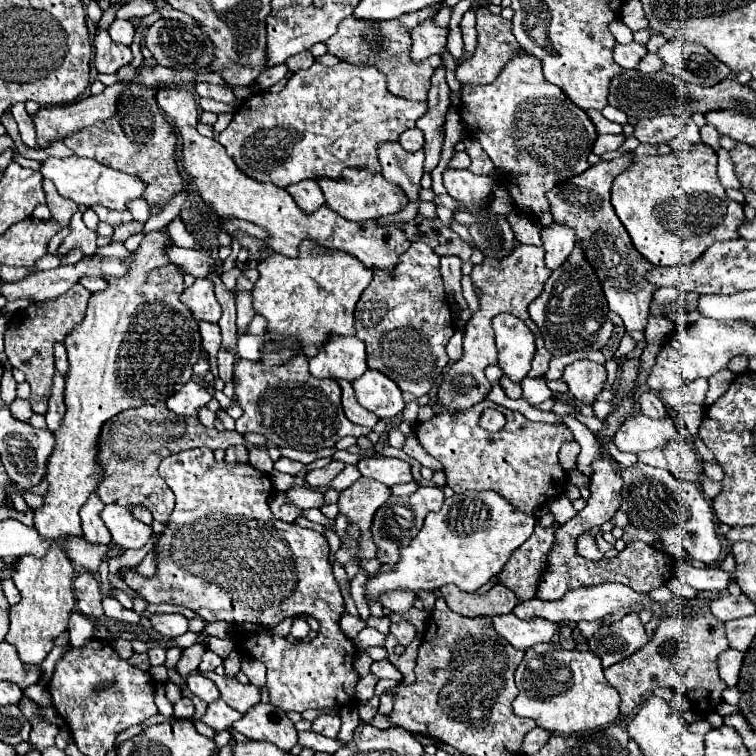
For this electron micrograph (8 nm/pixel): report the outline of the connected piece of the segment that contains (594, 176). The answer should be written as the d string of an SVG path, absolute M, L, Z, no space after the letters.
M623 155L611 161L601 161L593 167L589 167L585 173L559 183L555 189L547 193L549 205L551 205L551 215L555 223L563 223L575 231L575 241L583 249L585 259L593 267L603 293L607 297L609 309L615 311L627 331L645 331L647 327L647 317L649 317L649 303L651 303L651 293L657 289L653 283L647 283L645 275L651 265L647 259L639 255L639 251L633 247L629 233L625 231L623 223L615 215L615 209L609 201L609 189L613 179L631 163L631 157Z

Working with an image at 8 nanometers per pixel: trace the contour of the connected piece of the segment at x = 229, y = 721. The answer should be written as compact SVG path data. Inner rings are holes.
M215 701L215 703L211 703L209 707L207 707L207 711L205 711L205 715L201 717L201 721L205 723L205 725L209 725L209 727L213 727L215 731L221 731L221 729L227 729L227 727L231 727L235 721L239 721L243 715L239 713L239 711L235 711L235 709L231 709L225 701Z

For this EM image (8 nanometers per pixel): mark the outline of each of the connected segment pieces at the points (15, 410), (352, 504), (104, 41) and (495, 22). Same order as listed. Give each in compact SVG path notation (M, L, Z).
M15 399L15 401L9 405L9 409L11 409L11 413L13 413L17 419L21 419L21 421L29 421L31 415L33 415L29 401L23 401L23 399Z
M363 477L339 493L339 513L345 515L349 523L359 525L361 535L357 541L357 553L361 559L377 557L377 547L371 539L371 523L375 511L389 499L389 495L391 489L387 485Z
M99 31L93 45L95 45L95 67L99 73L117 73L133 59L131 49L127 45L115 43L107 31Z
M481 7L481 9L477 9L477 47L475 47L473 55L457 67L455 77L461 85L493 83L497 79L499 71L503 69L503 65L507 65L507 59L511 59L511 55L519 55L519 51L523 51L523 49L517 45L513 33L511 33L511 21L503 19L501 15L493 15L489 9Z

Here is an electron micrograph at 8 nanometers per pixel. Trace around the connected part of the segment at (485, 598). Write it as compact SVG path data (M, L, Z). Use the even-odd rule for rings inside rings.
M501 583L493 585L491 591L485 595L465 593L465 591L457 589L455 585L443 585L439 591L441 591L443 599L447 601L449 609L463 617L503 615L503 613L511 613L515 609L515 605L519 603L515 593L507 587L503 587Z

